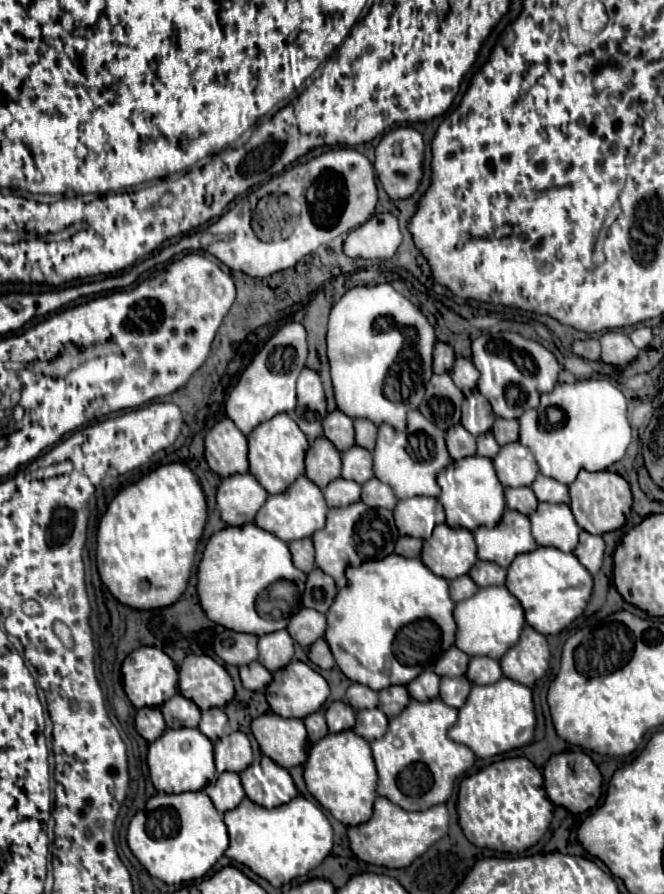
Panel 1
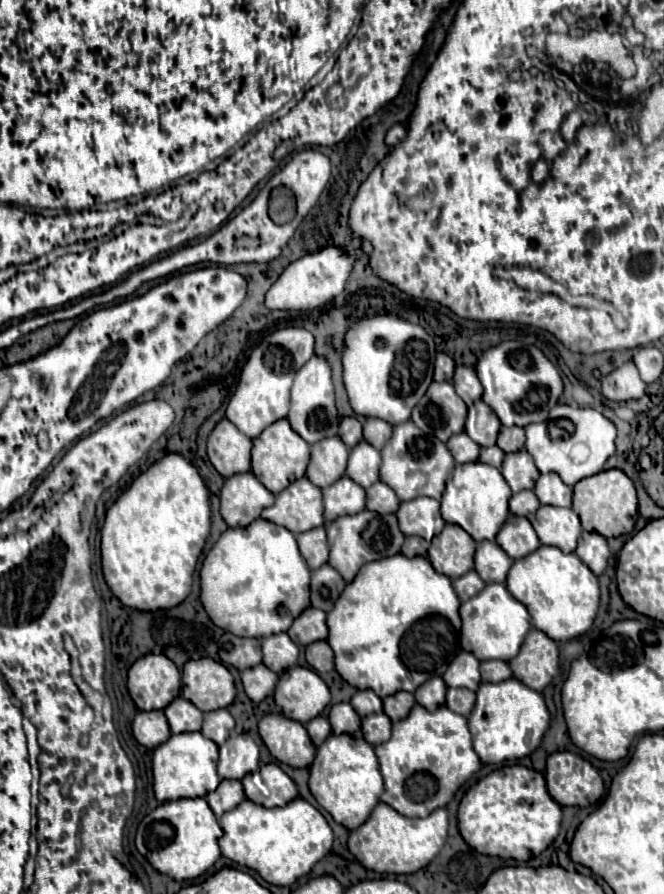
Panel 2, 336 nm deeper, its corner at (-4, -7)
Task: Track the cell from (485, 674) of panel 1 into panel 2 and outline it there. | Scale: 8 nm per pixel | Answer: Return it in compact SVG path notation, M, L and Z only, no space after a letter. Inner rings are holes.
M486 660L480 664L480 674L484 682L502 682L512 676L508 662L504 660Z

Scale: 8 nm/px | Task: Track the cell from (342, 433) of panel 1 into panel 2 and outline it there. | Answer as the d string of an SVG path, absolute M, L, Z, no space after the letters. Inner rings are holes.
M352 416L350 418L342 418L338 436L342 438L342 442L346 442L346 446L354 448L362 440L362 424Z

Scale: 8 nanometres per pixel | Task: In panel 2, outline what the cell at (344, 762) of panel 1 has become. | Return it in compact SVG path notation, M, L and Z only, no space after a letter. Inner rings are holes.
M330 734L322 746L318 746L316 758L310 766L310 792L316 802L342 826L354 830L366 822L372 808L380 802L384 782L378 768L374 748L360 736Z

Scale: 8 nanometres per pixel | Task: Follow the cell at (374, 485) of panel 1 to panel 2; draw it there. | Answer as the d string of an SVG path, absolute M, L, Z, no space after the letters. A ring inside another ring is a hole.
M376 482L374 486L370 486L366 490L366 508L368 510L374 510L378 514L390 514L390 512L396 512L398 506L400 506L400 500L388 484Z

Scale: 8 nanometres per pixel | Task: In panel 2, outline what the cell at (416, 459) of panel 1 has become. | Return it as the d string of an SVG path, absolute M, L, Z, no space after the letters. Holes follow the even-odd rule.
M412 420L394 426L394 434L390 442L382 448L382 468L380 480L386 482L402 502L414 500L418 496L428 496L440 500L444 492L446 478L454 468L454 458L444 442L434 438L432 434L424 434Z

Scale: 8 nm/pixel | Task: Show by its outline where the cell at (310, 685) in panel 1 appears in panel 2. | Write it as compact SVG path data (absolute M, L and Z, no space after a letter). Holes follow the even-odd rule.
M294 666L280 674L276 704L284 716L306 724L330 704L330 690L314 670Z

